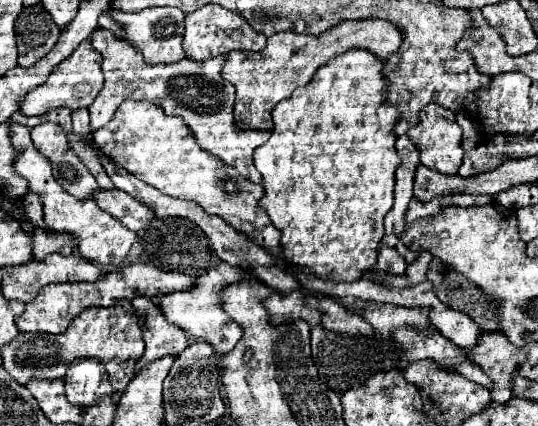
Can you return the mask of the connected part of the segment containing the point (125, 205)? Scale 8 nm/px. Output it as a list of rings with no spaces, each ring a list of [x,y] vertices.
[[[98,190],[94,194],[94,202],[104,208],[104,212],[112,214],[120,220],[128,230],[142,230],[150,220],[154,220],[154,210],[134,200],[130,194],[120,190]]]

